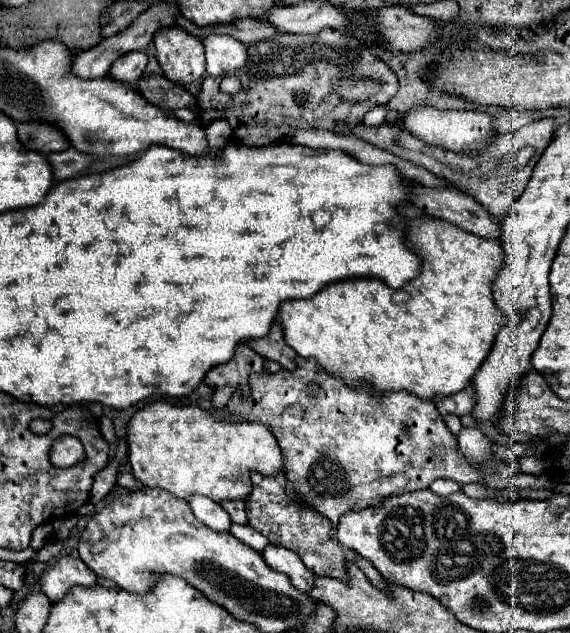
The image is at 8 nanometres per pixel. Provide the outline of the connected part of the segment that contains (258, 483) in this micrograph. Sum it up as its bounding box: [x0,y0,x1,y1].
[245,471,385,589]

